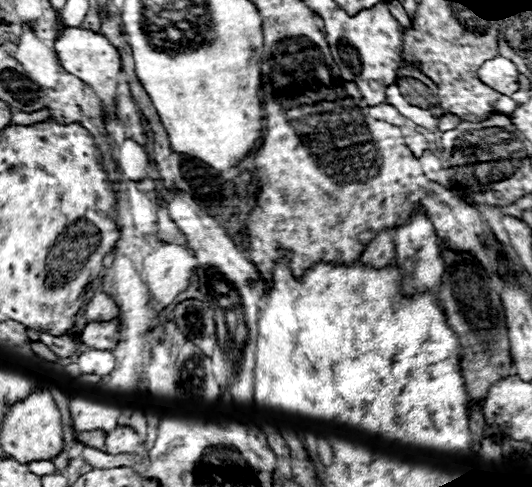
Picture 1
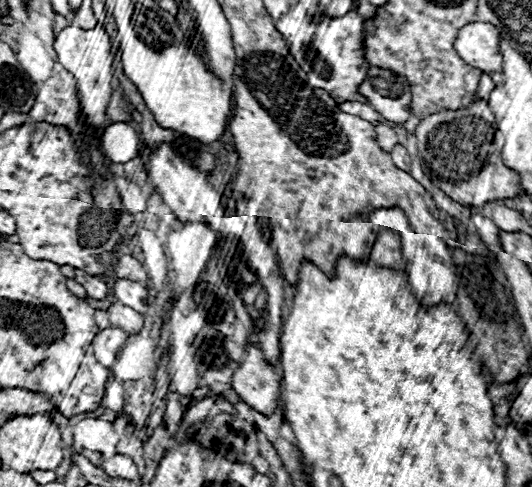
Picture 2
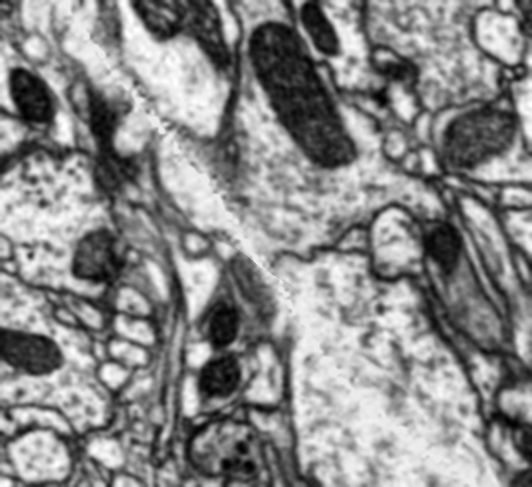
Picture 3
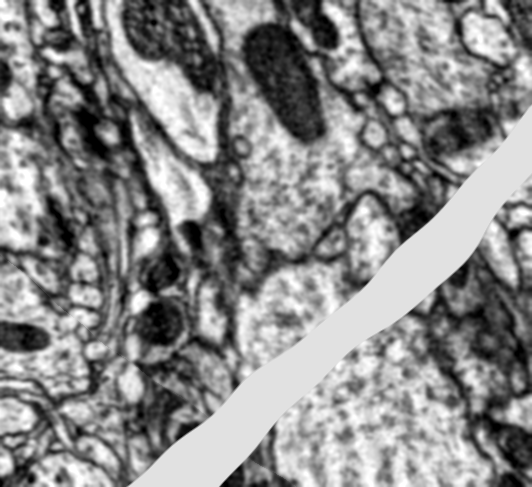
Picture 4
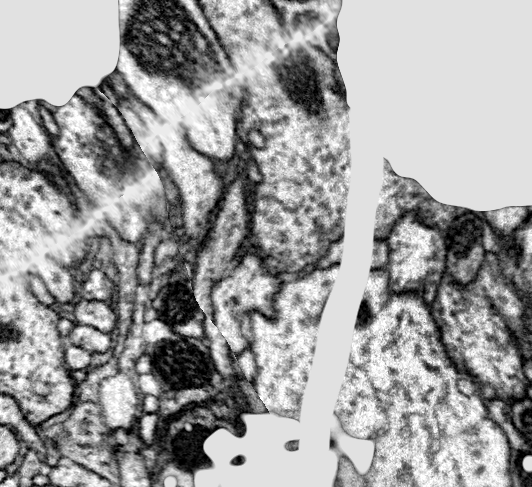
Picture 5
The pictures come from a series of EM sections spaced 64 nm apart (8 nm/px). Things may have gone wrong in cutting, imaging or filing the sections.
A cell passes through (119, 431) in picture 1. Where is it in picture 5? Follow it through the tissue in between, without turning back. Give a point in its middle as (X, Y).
(71, 475)

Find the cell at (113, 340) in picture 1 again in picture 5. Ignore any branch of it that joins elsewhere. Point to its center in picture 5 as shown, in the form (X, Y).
(88, 313)

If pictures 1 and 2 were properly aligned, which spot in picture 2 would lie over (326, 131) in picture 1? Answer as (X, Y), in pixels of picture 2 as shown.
(294, 118)

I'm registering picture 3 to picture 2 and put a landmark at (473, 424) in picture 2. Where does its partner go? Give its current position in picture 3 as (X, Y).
(458, 413)

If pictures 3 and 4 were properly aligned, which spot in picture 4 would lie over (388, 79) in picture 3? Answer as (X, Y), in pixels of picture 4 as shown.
(381, 71)

